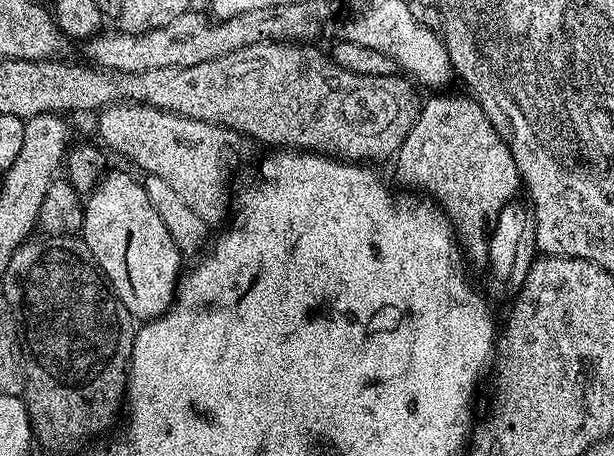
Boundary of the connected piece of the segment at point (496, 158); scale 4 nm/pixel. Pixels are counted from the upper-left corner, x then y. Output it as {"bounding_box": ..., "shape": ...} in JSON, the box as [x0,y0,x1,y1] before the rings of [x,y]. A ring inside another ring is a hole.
{"bounding_box":[396,91,522,267],"shape":[[[444,91],[439,95],[429,96],[432,98],[421,104],[420,116],[400,148],[400,166],[397,167],[396,173],[406,184],[416,188],[413,190],[427,195],[443,209],[452,223],[465,258],[473,266],[476,264],[484,267],[488,264],[488,241],[495,219],[502,207],[517,196],[516,192],[521,192],[522,182],[510,147],[500,138],[500,132],[492,126],[492,120],[486,115],[486,111],[482,111],[475,97],[463,96]]]}

